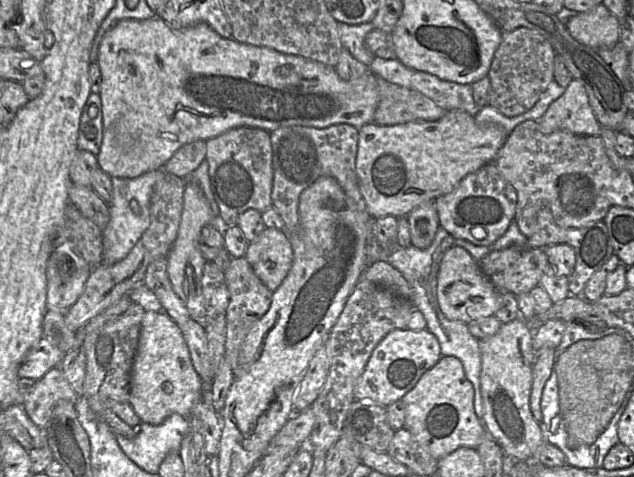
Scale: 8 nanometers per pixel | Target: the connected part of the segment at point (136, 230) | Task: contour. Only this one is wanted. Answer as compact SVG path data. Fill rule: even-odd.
M158 169L133 179L111 178L112 197L108 204L109 222L103 230L102 264L112 265L125 258L148 228L152 189L165 174L163 169Z

